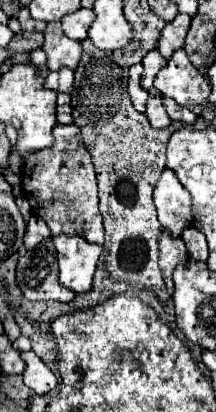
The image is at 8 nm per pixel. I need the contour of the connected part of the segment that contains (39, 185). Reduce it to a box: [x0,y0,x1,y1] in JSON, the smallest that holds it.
[21,125,103,245]

